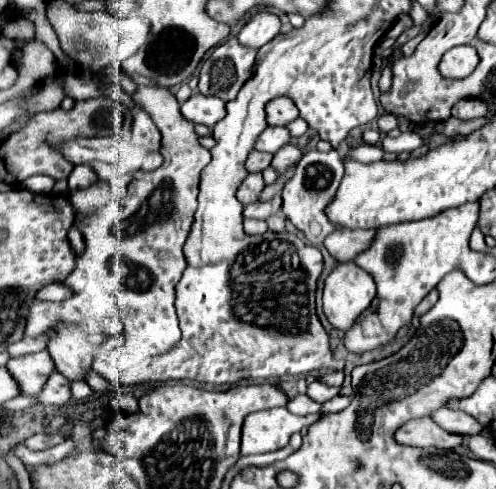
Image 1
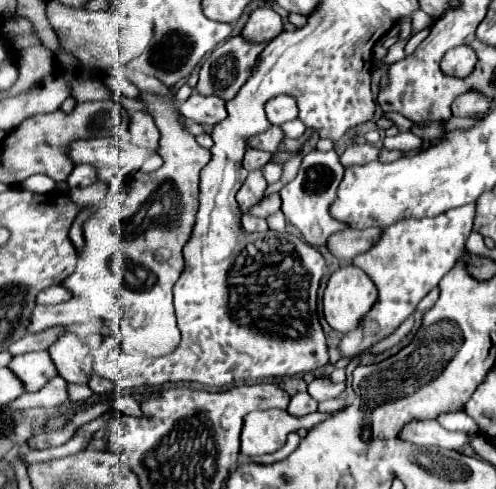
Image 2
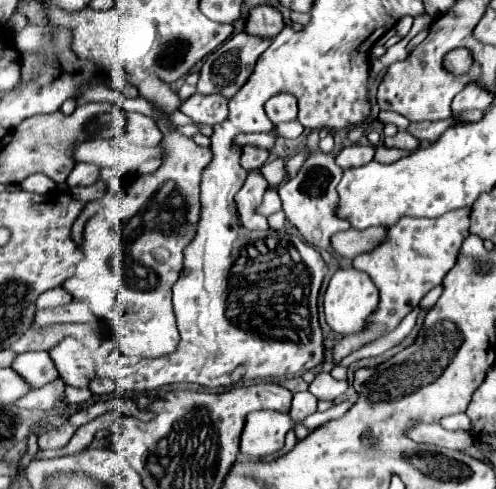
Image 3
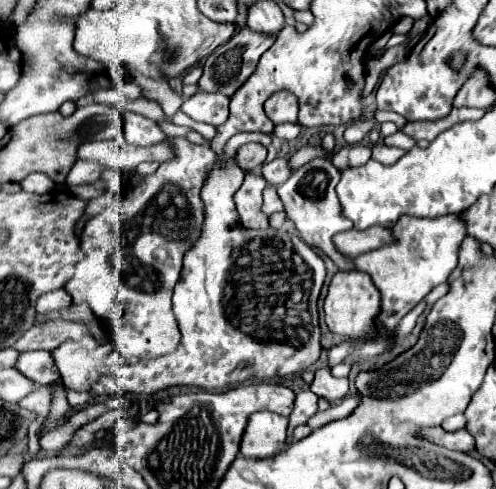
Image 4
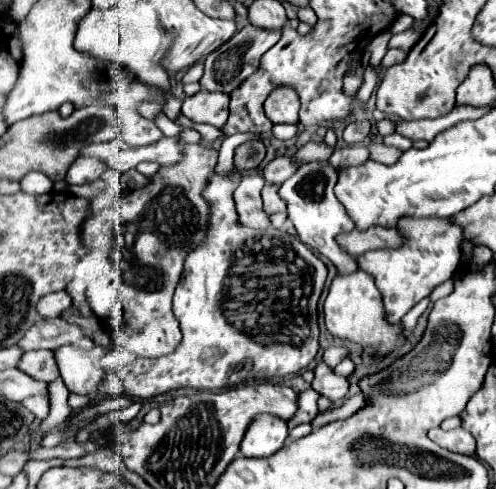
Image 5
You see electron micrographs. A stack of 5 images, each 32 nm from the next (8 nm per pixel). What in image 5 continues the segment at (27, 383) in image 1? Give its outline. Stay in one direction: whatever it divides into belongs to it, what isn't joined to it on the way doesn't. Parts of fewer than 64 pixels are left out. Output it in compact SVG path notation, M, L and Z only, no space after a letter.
M52 350L24 352L18 368L24 370L28 376L34 376L34 380L40 380L40 382L46 382L46 384L54 382L60 376Z

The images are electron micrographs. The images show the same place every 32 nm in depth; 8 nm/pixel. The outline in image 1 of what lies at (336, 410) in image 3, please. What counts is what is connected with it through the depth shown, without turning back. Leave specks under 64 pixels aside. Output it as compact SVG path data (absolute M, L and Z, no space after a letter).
M272 408L248 414L242 426L242 450L240 454L264 454L284 448L292 434L300 432L318 420L318 414L296 416L288 408Z

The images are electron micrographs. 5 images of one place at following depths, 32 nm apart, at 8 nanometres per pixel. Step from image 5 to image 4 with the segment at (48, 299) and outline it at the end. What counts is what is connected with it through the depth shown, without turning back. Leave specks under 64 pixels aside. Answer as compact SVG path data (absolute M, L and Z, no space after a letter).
M56 290L56 292L48 292L48 294L42 294L40 300L36 302L36 310L38 312L52 312L52 310L60 310L60 308L66 308L70 304L70 294L66 290Z

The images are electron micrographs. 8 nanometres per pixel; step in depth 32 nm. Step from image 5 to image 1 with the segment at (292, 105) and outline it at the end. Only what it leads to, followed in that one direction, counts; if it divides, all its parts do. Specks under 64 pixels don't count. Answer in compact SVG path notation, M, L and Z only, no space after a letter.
M276 98L266 106L266 120L270 126L286 126L298 118L298 108L290 98Z

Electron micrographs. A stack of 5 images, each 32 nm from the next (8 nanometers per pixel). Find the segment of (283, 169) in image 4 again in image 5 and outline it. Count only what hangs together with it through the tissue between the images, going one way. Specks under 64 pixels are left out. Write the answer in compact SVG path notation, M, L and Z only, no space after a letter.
M280 156L274 158L270 164L264 166L264 179L270 184L280 186L284 180L288 180L298 170L298 164L292 160L292 156Z

